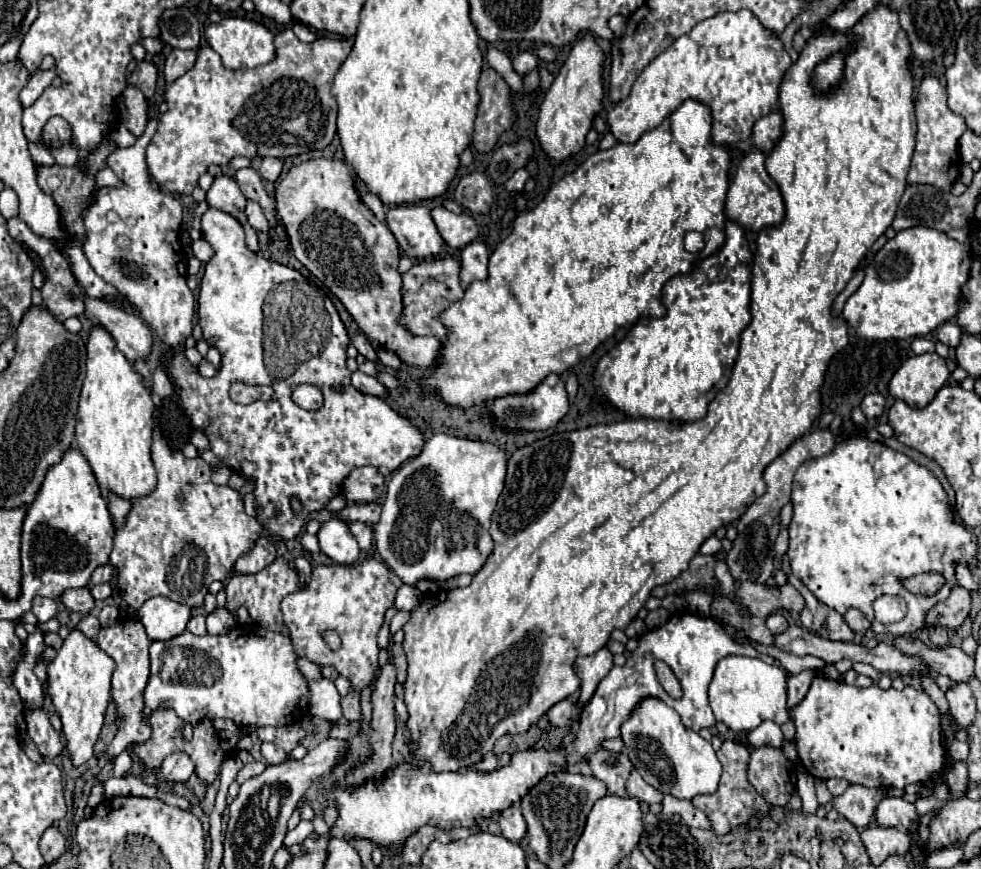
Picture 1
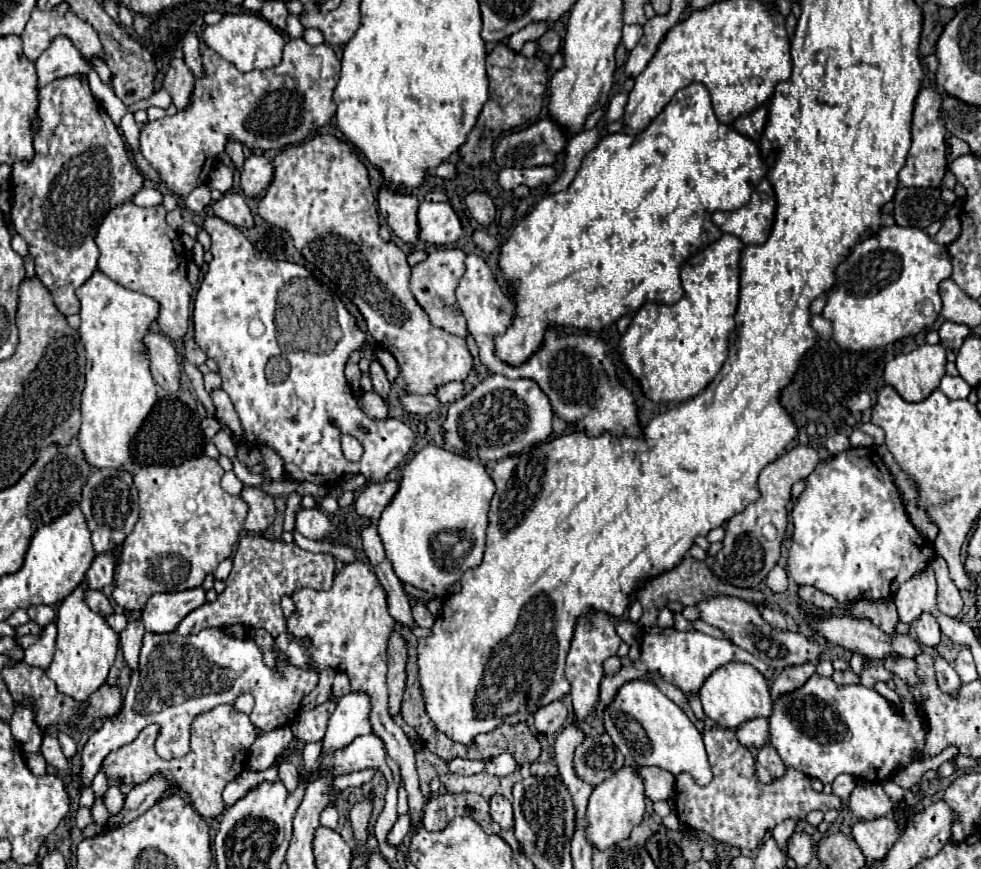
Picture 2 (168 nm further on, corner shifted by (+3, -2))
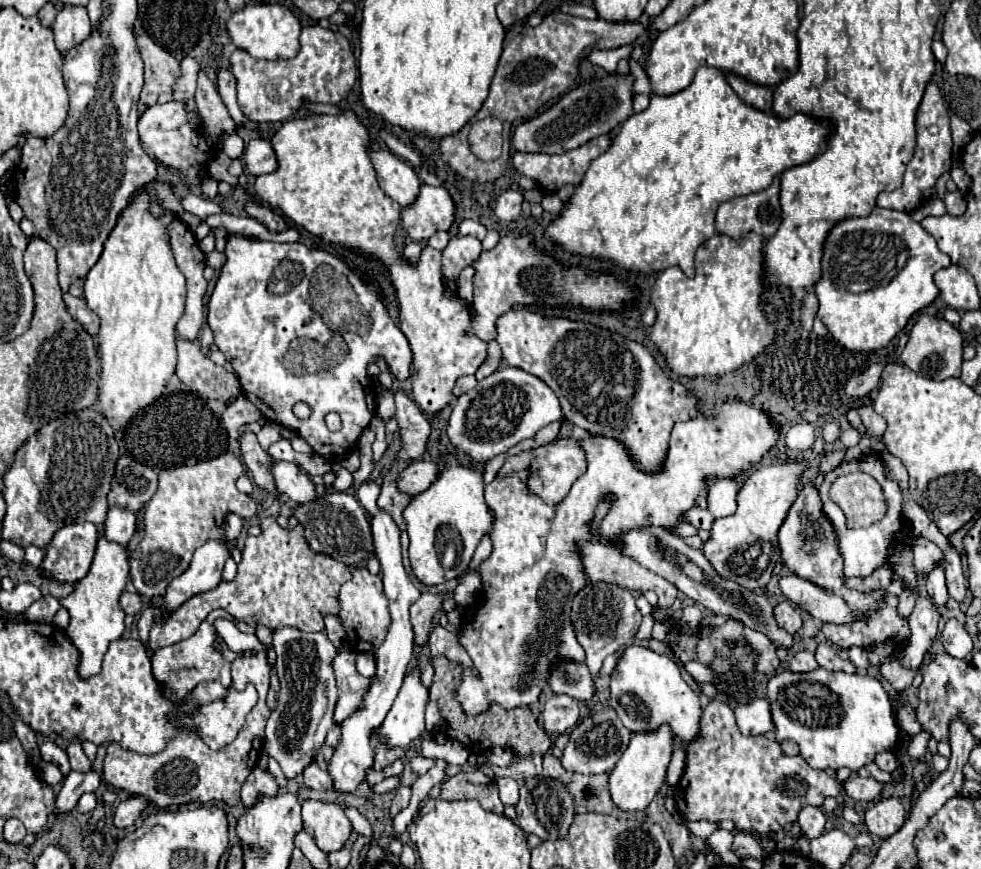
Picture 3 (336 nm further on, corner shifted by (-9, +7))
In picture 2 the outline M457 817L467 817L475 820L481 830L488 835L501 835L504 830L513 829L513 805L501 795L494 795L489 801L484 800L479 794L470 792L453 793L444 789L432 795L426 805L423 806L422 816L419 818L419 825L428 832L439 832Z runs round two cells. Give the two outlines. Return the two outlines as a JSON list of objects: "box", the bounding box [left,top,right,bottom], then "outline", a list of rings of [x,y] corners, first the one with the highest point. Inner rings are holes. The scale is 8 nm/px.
[{"box":[419,789,503,835],"outline":[[[444,789],[432,795],[423,806],[419,825],[428,832],[439,832],[457,817],[472,818],[488,835],[501,835],[503,832],[501,826],[492,819],[489,801],[484,800],[479,794],[453,793]]]},{"box":[489,795,513,831],"outline":[[[494,795],[489,800],[492,819],[501,826],[502,831],[513,829],[513,805],[501,795]]]}]

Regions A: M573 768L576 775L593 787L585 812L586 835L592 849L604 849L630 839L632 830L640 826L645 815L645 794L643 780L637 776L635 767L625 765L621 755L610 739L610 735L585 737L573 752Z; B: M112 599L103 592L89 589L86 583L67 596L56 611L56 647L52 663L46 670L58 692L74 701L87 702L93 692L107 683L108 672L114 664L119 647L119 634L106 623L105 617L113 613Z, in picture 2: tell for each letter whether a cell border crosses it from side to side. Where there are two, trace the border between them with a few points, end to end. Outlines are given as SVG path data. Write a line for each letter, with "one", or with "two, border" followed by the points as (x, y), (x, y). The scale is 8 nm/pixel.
A: two, border (625, 766), (609, 776), (593, 787)
B: two, border (88, 588), (83, 593), (85, 603), (93, 611), (100, 613), (104, 617)

